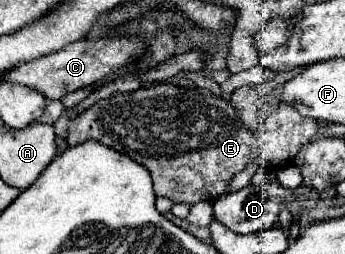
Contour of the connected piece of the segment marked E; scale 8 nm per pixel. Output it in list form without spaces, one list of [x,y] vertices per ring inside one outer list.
[[[155,84],[149,88],[139,88],[131,94],[117,94],[107,100],[95,102],[91,108],[87,108],[83,114],[73,118],[69,122],[69,146],[77,146],[85,140],[97,140],[133,160],[143,164],[155,184],[155,194],[165,196],[173,200],[175,204],[197,204],[203,202],[205,198],[215,200],[219,194],[223,194],[229,178],[233,178],[237,172],[245,170],[251,160],[257,164],[265,164],[269,172],[279,172],[285,166],[289,166],[291,160],[295,160],[297,152],[319,138],[319,122],[307,116],[301,116],[295,106],[291,104],[277,104],[269,106],[261,112],[263,120],[259,130],[253,134],[249,132],[243,122],[237,116],[235,106],[221,98],[215,96],[207,90],[183,90],[173,84]]]

